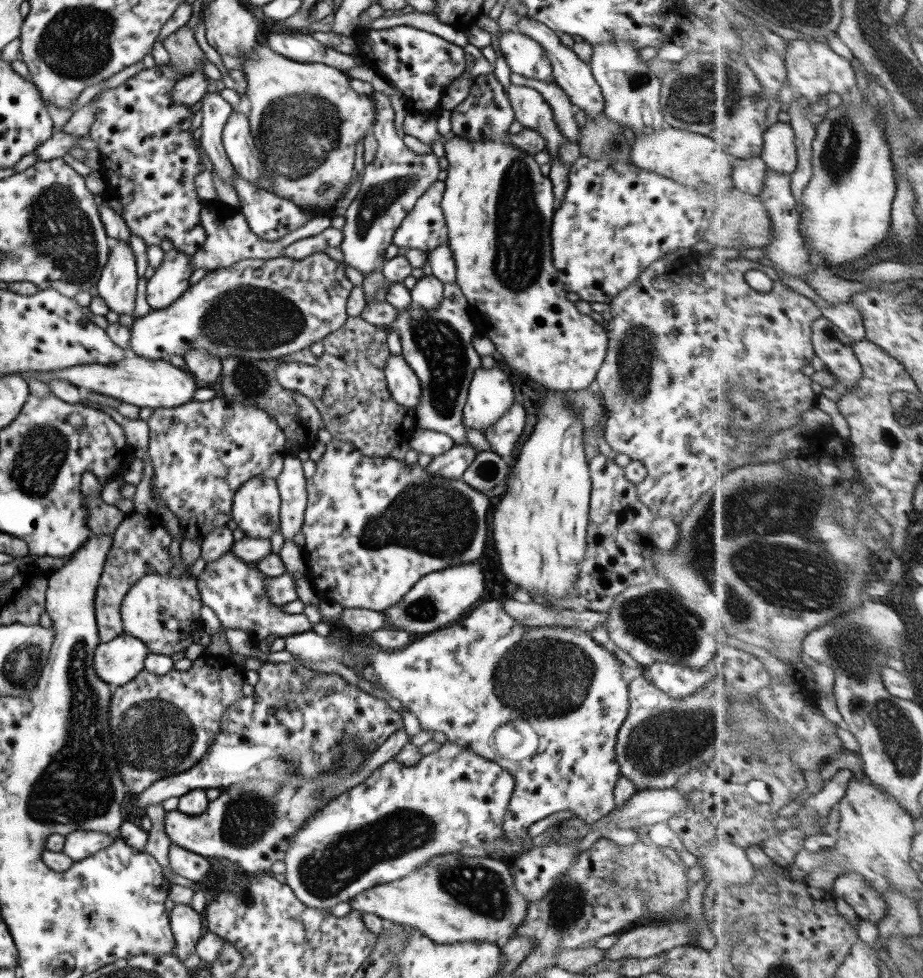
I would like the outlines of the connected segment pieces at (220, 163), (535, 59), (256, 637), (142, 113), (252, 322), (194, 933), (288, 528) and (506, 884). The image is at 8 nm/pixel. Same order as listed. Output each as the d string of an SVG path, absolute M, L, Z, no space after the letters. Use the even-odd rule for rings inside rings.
M207 92L200 101L202 101L200 111L202 111L203 118L201 147L210 158L213 170L220 176L220 180L234 186L233 164L226 154L222 140L224 125L228 122L234 107L222 99L218 92Z
M506 31L499 37L500 52L512 73L555 82L549 58L539 42L520 31Z
M230 548L220 559L206 563L197 578L202 604L209 606L216 613L222 626L247 632L249 638L256 644L270 634L287 637L313 630L313 624L304 613L284 613L280 611L278 605L272 604L263 588L264 579L268 576L258 570L255 562L242 562L236 558L234 551L234 548Z
M170 63L163 65L142 70L118 87L101 92L95 100L95 120L87 138L98 144L97 151L102 158L100 169L107 182L108 196L120 200L123 210L119 215L131 234L140 236L147 246L159 246L162 240L170 240L178 252L193 255L203 247L207 237L200 221L204 202L194 187L194 178L204 171L205 165L190 130L194 115L192 105L175 103L171 95L171 90L182 76Z
M315 252L302 260L284 255L268 261L242 260L228 268L208 271L172 305L134 320L130 349L133 354L148 360L170 361L171 356L183 357L190 349L206 350L219 359L225 356L248 357L251 360L286 359L316 342L323 342L328 334L344 325L348 317L346 304L353 287L347 278L346 267L323 252Z
M175 904L169 913L169 921L175 938L176 955L180 960L195 952L202 936L201 914L190 904Z
M296 455L285 457L282 472L275 481L281 498L280 531L285 540L292 540L303 527L307 507L307 478Z
M447 852L435 856L424 868L411 872L408 877L366 890L350 899L349 903L351 910L372 912L385 922L394 921L404 927L420 929L424 935L440 944L474 941L502 945L525 922L529 910L527 900L514 888L513 876L508 868L498 858L470 857L458 852Z

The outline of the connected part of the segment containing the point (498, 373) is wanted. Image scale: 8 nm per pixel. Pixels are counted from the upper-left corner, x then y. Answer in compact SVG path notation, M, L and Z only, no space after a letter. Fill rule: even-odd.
M498 365L493 369L480 366L475 370L463 410L466 429L475 428L484 433L514 405L508 373Z

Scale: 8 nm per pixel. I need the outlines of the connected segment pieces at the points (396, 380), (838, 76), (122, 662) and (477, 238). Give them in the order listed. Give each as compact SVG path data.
M401 354L389 355L385 368L385 377L392 399L398 405L415 413L416 407L420 403L422 387L418 376Z
M802 39L790 40L786 50L786 62L789 74L789 84L800 95L809 98L812 103L818 103L822 96L836 98L844 92L853 93L858 86L858 76L852 66L852 61L838 54L829 43L812 43Z
M124 632L96 647L93 667L100 680L112 687L122 686L145 668L148 653L144 642Z
M451 133L444 141L445 156L448 159L448 176L444 181L445 191L441 202L443 215L447 224L447 243L454 263L456 264L456 285L460 286L462 295L466 298L469 307L474 306L490 324L488 339L495 345L495 350L505 358L504 365L507 369L514 369L524 372L532 380L541 384L541 389L552 389L558 391L581 391L595 385L596 375L604 362L608 338L606 329L590 316L580 314L576 309L575 303L568 300L568 292L564 290L564 285L556 280L556 267L552 266L552 245L551 245L551 226L553 223L554 211L556 209L555 198L553 195L553 184L549 177L540 173L540 166L534 160L534 155L518 150L507 138L481 138L481 140L468 140L457 134Z

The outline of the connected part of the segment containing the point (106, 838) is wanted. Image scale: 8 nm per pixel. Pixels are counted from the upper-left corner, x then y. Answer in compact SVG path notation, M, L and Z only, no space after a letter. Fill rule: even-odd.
M75 831L65 835L62 851L73 861L79 861L102 850L102 848L106 848L118 836L119 833L106 834L93 831Z

